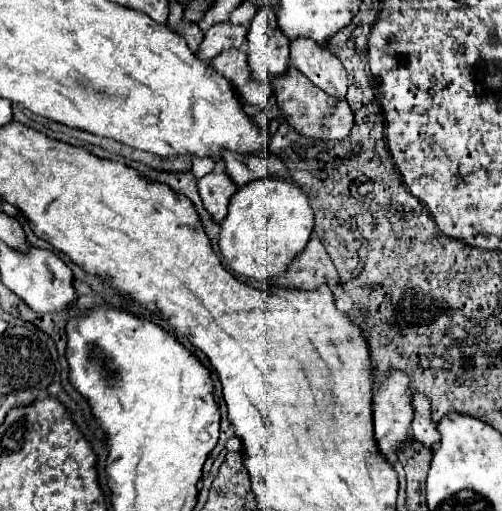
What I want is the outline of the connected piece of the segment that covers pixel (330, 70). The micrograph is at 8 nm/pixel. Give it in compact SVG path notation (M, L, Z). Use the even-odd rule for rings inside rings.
M292 40L290 64L334 98L346 98L346 70L328 46L314 40Z

